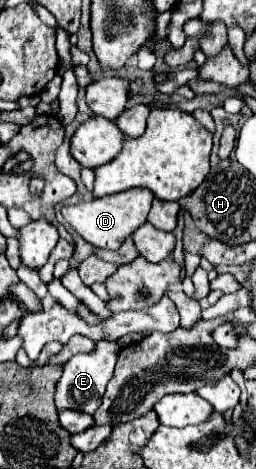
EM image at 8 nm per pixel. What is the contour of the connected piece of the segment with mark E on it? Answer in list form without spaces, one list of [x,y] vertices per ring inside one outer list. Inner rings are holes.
[[[99,341],[91,353],[79,353],[79,355],[71,357],[65,363],[63,375],[55,385],[55,391],[59,391],[59,403],[55,403],[57,409],[69,407],[69,409],[85,411],[85,413],[93,415],[101,403],[101,397],[105,393],[105,385],[113,375],[117,353],[119,353],[119,345],[115,341]]]

